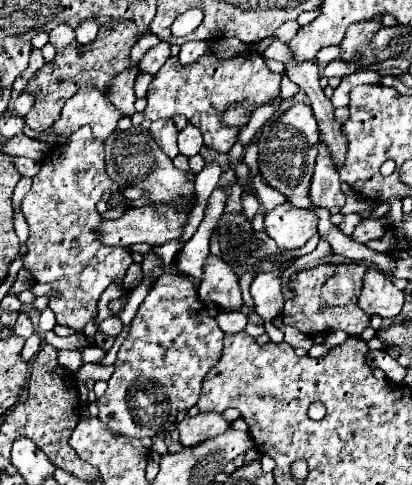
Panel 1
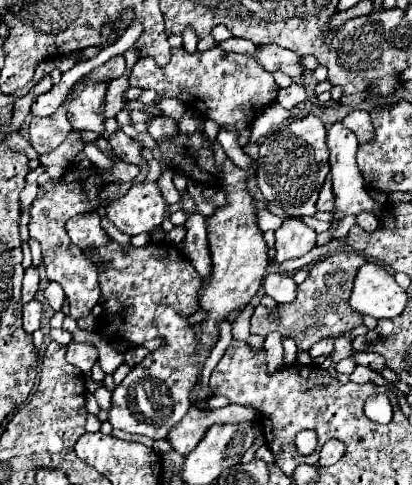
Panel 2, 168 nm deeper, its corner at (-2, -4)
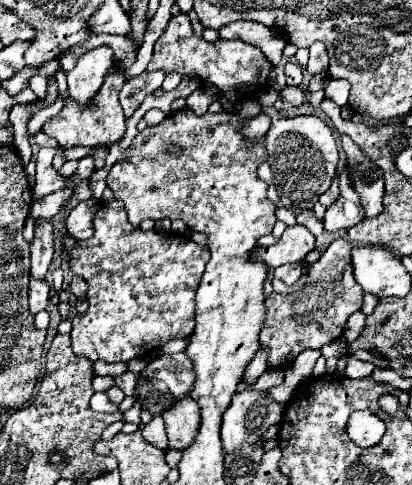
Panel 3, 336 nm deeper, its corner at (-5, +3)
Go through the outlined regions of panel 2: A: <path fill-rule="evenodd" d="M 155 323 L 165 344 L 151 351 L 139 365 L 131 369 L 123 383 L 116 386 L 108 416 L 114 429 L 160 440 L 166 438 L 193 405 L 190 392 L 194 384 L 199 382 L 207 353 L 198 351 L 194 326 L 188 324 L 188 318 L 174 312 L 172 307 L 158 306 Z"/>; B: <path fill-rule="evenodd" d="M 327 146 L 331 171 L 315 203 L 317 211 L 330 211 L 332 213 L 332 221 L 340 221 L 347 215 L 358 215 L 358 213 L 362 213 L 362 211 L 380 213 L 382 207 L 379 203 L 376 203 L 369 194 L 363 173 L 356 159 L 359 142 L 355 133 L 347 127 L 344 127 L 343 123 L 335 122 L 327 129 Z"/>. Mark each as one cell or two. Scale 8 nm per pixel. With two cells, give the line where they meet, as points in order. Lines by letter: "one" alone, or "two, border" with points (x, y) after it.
A: one
B: two, border (329, 176), (333, 192), (331, 211)

